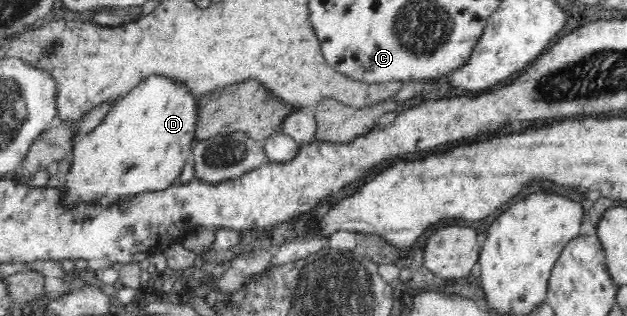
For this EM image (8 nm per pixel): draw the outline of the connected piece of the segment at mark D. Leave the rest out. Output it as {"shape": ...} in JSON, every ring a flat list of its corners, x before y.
{"shape":[[156,73,147,76,135,87,132,87,121,99,118,99,111,105,111,109,107,112,100,125,87,133,86,136,77,138,75,148,72,150,72,153,74,153,74,162,72,162,72,168,70,168,70,172,68,172,68,176,64,180,63,186,67,189,67,192,64,192,63,201,80,202,80,200,98,200,102,197,106,197,108,201,116,201,139,192,159,191,160,189,166,188,180,176,188,156,192,153,192,148,197,140,196,126,198,126,198,120,200,120,200,96,192,92,188,84,184,83,184,81]]}

